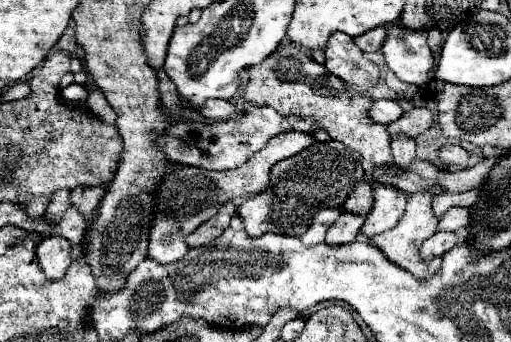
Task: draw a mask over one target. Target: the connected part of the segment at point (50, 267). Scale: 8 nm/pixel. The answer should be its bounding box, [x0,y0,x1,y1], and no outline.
[36,237,72,279]

